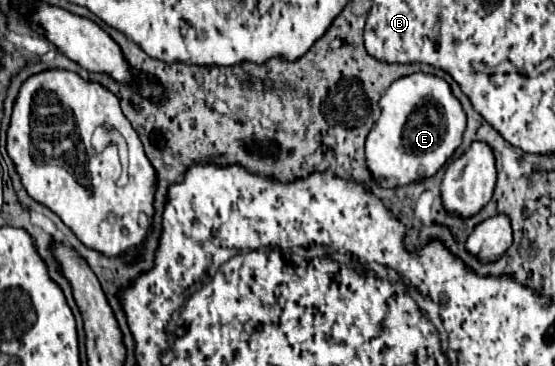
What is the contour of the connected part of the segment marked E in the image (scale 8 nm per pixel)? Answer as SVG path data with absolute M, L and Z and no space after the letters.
M415 73L401 77L383 93L381 115L365 141L367 169L383 187L399 187L433 177L461 145L465 113L441 77Z

